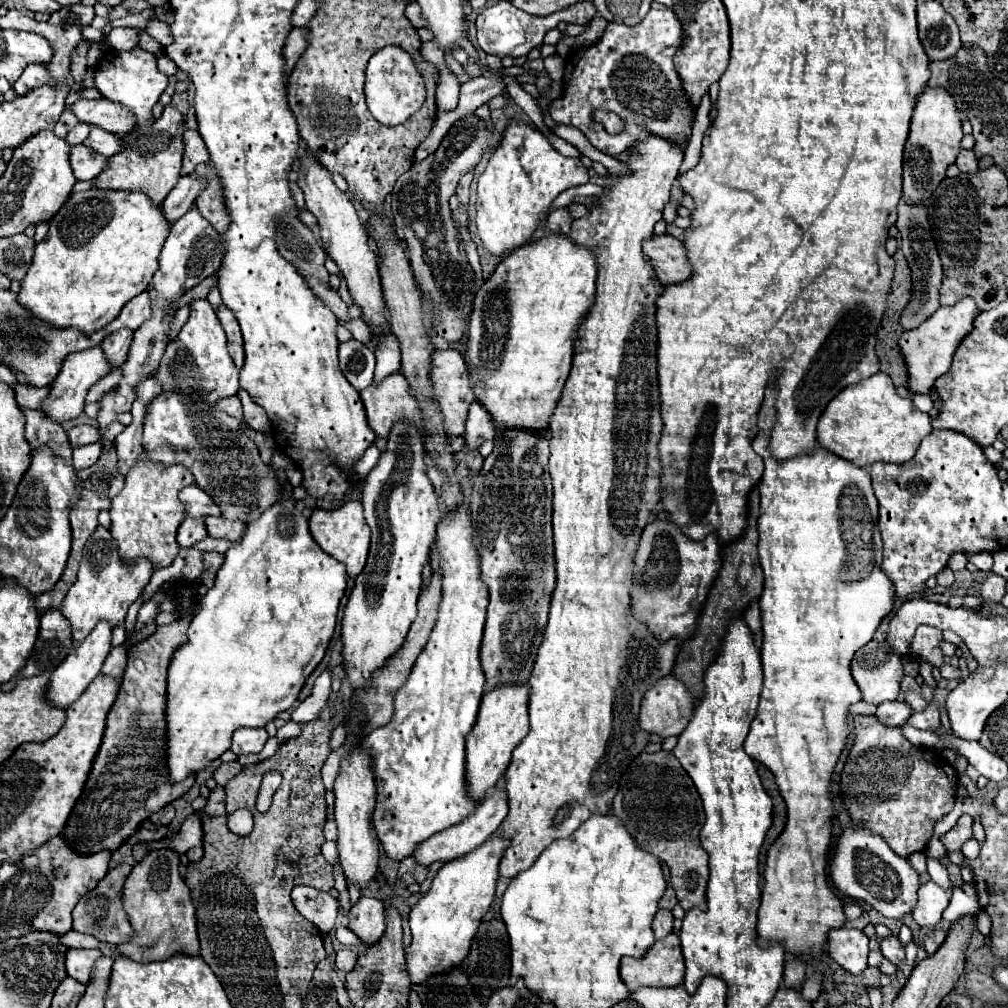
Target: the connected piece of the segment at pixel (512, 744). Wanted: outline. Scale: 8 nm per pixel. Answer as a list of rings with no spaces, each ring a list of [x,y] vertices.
[[[505,683],[497,685],[495,689],[487,691],[479,705],[479,719],[473,727],[473,733],[469,733],[467,741],[467,769],[469,769],[469,787],[473,793],[485,795],[489,787],[493,787],[499,777],[505,773],[511,751],[521,743],[521,739],[529,731],[529,715],[527,715],[527,703],[529,703],[529,683]]]

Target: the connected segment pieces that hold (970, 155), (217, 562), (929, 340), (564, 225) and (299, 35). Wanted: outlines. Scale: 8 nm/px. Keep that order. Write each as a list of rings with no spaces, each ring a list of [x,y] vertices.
[[[961,149],[957,159],[955,159],[955,165],[963,173],[973,173],[973,171],[977,171],[977,157],[975,157],[975,153],[971,149]]]
[[[205,551],[203,553],[203,571],[209,573],[217,573],[223,565],[223,555],[221,553],[213,553],[213,551]]]
[[[965,297],[961,301],[957,301],[955,305],[947,305],[947,307],[939,307],[929,319],[925,319],[917,329],[909,329],[903,331],[901,339],[899,339],[899,347],[903,351],[905,363],[907,363],[907,371],[909,371],[909,389],[915,393],[927,393],[935,379],[943,373],[949,371],[951,365],[951,357],[955,353],[955,349],[959,347],[959,341],[973,329],[973,321],[975,317],[981,313],[981,309],[977,307],[975,299]]]
[[[559,207],[559,209],[555,209],[555,211],[549,213],[547,229],[553,231],[553,233],[569,235],[569,231],[571,231],[571,223],[573,223],[573,217],[571,217],[569,209],[567,209],[567,207]]]
[[[295,27],[295,29],[289,33],[287,43],[285,43],[285,49],[283,49],[285,59],[287,59],[287,67],[285,67],[287,75],[293,71],[297,59],[299,59],[301,53],[307,49],[307,45],[309,45],[309,43],[307,43],[307,33],[305,33],[305,29],[303,29],[303,27]]]

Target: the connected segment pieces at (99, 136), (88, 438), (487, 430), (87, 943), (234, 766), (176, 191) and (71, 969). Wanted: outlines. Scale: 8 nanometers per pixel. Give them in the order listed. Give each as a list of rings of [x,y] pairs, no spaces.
[[[93,127],[93,129],[91,129],[91,133],[89,133],[89,137],[83,141],[83,145],[87,145],[89,149],[93,149],[95,153],[105,155],[105,157],[111,157],[113,153],[117,153],[117,151],[123,149],[121,143],[119,143],[119,139],[117,139],[117,135],[109,133],[109,131],[103,131],[103,129],[99,129],[99,127]]]
[[[75,425],[69,431],[69,441],[71,445],[85,445],[85,443],[95,443],[99,441],[99,429],[95,425]]]
[[[473,401],[469,407],[467,423],[465,423],[465,443],[471,449],[477,449],[477,447],[481,447],[483,441],[495,439],[495,437],[497,437],[497,425],[495,425],[493,417],[481,403]]]
[[[69,931],[61,937],[61,943],[65,943],[65,947],[99,947],[99,941],[91,935],[81,935],[77,931]]]
[[[235,761],[235,763],[221,763],[221,767],[217,767],[215,769],[215,773],[213,773],[213,777],[215,777],[215,781],[219,783],[219,785],[225,785],[231,777],[235,777],[237,773],[241,771],[241,765]]]
[[[185,175],[179,179],[177,187],[173,187],[169,197],[161,203],[161,211],[163,211],[163,217],[167,223],[177,221],[191,209],[193,201],[197,197],[197,189],[201,189],[201,185],[197,185],[197,181],[193,181],[193,177]]]
[[[69,949],[67,961],[65,961],[69,977],[81,983],[87,983],[91,979],[91,971],[97,959],[101,959],[99,949]]]

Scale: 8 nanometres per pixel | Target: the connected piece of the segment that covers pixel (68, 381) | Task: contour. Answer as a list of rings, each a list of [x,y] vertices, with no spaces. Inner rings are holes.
[[[97,345],[97,347],[91,347],[91,349],[85,349],[85,351],[77,351],[77,353],[69,353],[63,361],[63,367],[57,375],[57,379],[53,381],[51,385],[51,393],[49,397],[45,399],[45,405],[41,407],[41,411],[49,413],[49,417],[57,417],[57,421],[69,421],[69,419],[75,419],[81,411],[83,411],[83,405],[85,405],[85,395],[87,391],[97,383],[101,381],[105,375],[109,375],[109,371],[113,369],[111,361],[105,357],[103,349]]]

